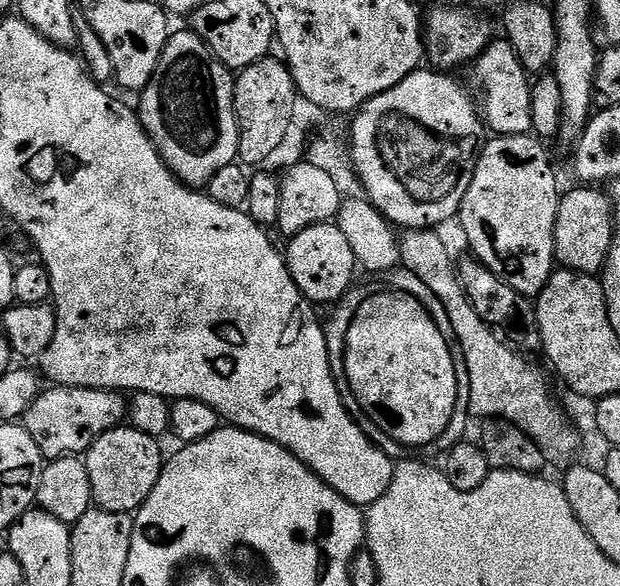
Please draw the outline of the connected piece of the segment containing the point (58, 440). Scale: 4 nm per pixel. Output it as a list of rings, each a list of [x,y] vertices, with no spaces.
[[[54,386],[42,389],[41,395],[27,408],[23,425],[39,444],[39,452],[46,458],[71,458],[84,455],[86,450],[114,426],[120,426],[127,418],[127,402],[116,390]]]

